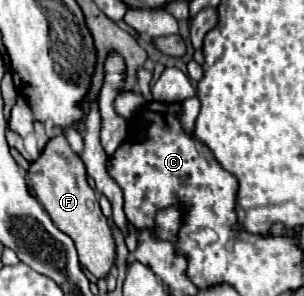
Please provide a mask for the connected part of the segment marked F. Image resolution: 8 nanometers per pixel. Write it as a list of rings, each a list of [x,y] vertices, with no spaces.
[[[62,135],[52,137],[46,147],[40,151],[40,157],[30,163],[26,171],[26,179],[42,203],[42,207],[48,211],[52,221],[60,231],[72,237],[80,263],[98,279],[106,277],[110,267],[114,265],[116,251],[114,251],[114,239],[108,227],[106,217],[100,211],[100,205],[96,201],[96,195],[92,187],[86,181],[86,169],[82,159],[70,149],[68,141]]]

